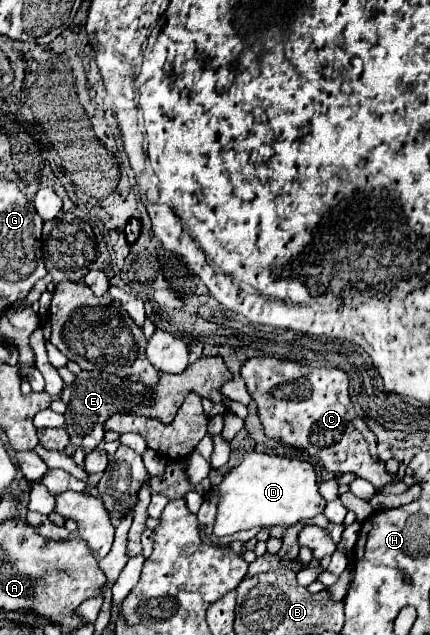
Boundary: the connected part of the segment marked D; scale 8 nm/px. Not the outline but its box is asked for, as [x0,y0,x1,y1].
[215,453,325,537]

